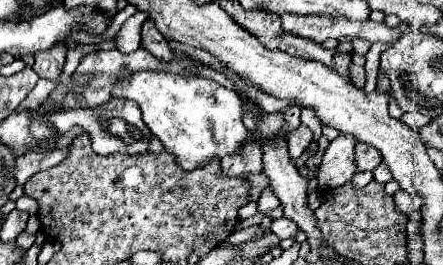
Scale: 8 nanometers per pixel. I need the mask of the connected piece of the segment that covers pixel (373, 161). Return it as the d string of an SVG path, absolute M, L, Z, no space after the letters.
M357 143L355 159L357 159L357 171L373 171L381 163L381 155L377 153L377 149L373 149L367 143Z

